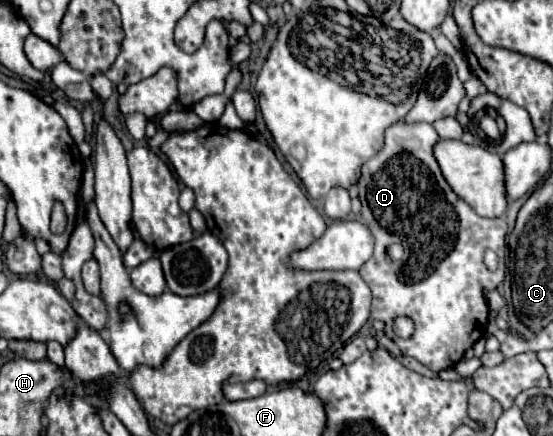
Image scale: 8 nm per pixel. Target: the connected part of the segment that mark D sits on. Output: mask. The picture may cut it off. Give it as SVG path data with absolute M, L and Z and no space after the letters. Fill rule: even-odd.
M396 121L384 131L382 151L364 165L362 177L358 181L362 221L372 231L376 249L374 255L360 267L360 275L372 289L370 315L372 319L386 323L386 337L396 341L404 355L418 359L432 371L442 371L454 367L464 357L464 351L470 349L486 331L488 303L484 289L498 287L504 281L508 225L504 219L484 219L476 215L476 211L464 203L452 191L452 187L448 187L432 155L432 143L436 143L436 139L438 133L430 123ZM486 249L496 251L500 259L496 271L488 271L482 261L482 253ZM402 315L414 321L414 335L410 339L400 339L394 333L394 319Z

